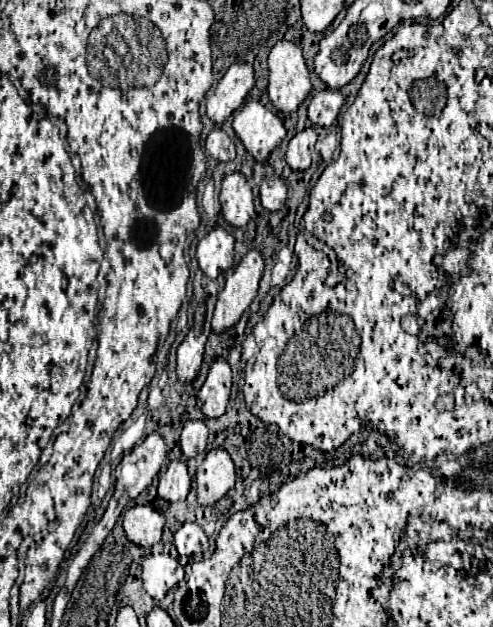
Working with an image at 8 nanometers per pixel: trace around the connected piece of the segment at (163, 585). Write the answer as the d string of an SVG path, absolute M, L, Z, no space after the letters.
M148 554L142 562L144 590L154 598L162 600L166 592L176 586L178 562L170 554Z

